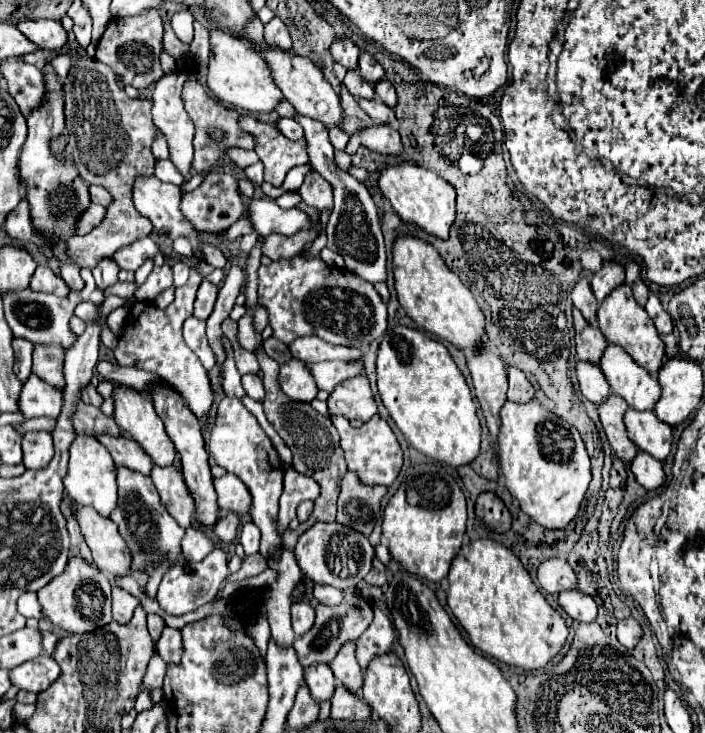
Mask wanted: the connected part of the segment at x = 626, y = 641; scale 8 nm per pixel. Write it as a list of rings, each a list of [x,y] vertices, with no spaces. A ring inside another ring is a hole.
[[[634,618],[622,620],[622,622],[618,624],[618,642],[620,642],[622,646],[626,646],[628,650],[634,648],[640,638],[642,638],[642,628],[640,628],[640,624],[638,624]]]

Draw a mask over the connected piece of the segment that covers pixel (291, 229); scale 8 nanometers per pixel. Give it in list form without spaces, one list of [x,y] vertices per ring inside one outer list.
[[[252,200],[246,210],[246,218],[250,220],[254,232],[264,238],[272,232],[292,236],[298,230],[312,226],[304,212],[298,208],[284,210],[274,200]]]

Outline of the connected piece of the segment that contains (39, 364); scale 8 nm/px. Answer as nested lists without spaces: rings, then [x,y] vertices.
[[[36,344],[34,348],[34,364],[32,372],[40,376],[50,386],[58,388],[62,392],[64,388],[64,376],[62,376],[62,360],[64,352],[62,348],[50,348],[50,344]]]

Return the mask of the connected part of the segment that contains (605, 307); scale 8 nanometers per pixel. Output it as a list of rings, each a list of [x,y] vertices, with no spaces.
[[[620,284],[618,288],[614,288],[614,292],[610,292],[610,296],[606,296],[606,300],[602,300],[602,304],[598,306],[598,324],[608,342],[624,348],[634,358],[634,362],[646,368],[652,376],[658,374],[664,360],[664,342],[658,336],[646,310],[636,304],[628,284]]]

